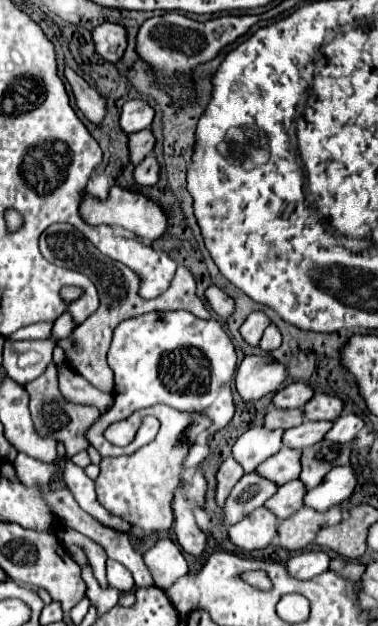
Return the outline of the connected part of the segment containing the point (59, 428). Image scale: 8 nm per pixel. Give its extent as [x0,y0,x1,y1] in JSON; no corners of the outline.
[25,363,99,455]

